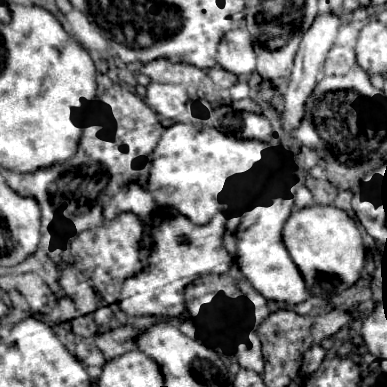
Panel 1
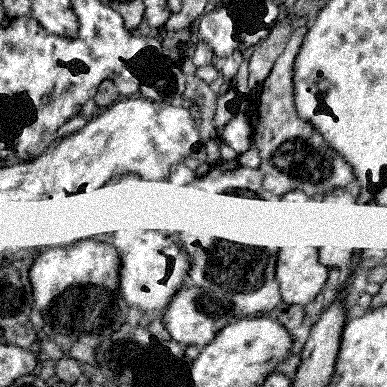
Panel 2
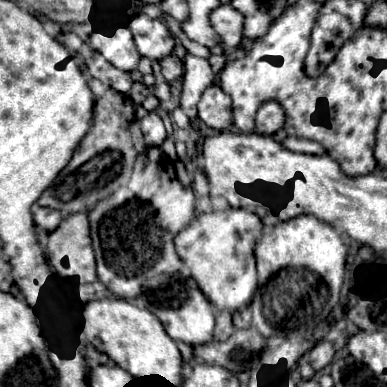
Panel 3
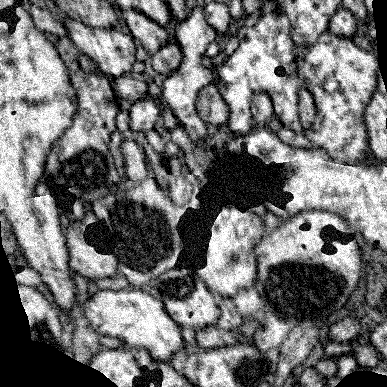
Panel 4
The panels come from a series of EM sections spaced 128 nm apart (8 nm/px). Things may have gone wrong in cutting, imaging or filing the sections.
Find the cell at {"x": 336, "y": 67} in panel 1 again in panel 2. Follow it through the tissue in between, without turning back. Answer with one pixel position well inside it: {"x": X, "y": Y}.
{"x": 53, "y": 11}

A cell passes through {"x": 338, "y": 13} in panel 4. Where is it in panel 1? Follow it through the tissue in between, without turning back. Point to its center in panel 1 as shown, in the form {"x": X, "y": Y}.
{"x": 379, "y": 52}

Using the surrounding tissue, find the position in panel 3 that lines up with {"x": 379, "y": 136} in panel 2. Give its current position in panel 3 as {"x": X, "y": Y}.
{"x": 9, "y": 172}

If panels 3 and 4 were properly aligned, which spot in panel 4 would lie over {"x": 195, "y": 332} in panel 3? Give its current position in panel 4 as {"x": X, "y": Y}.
{"x": 210, "y": 323}

